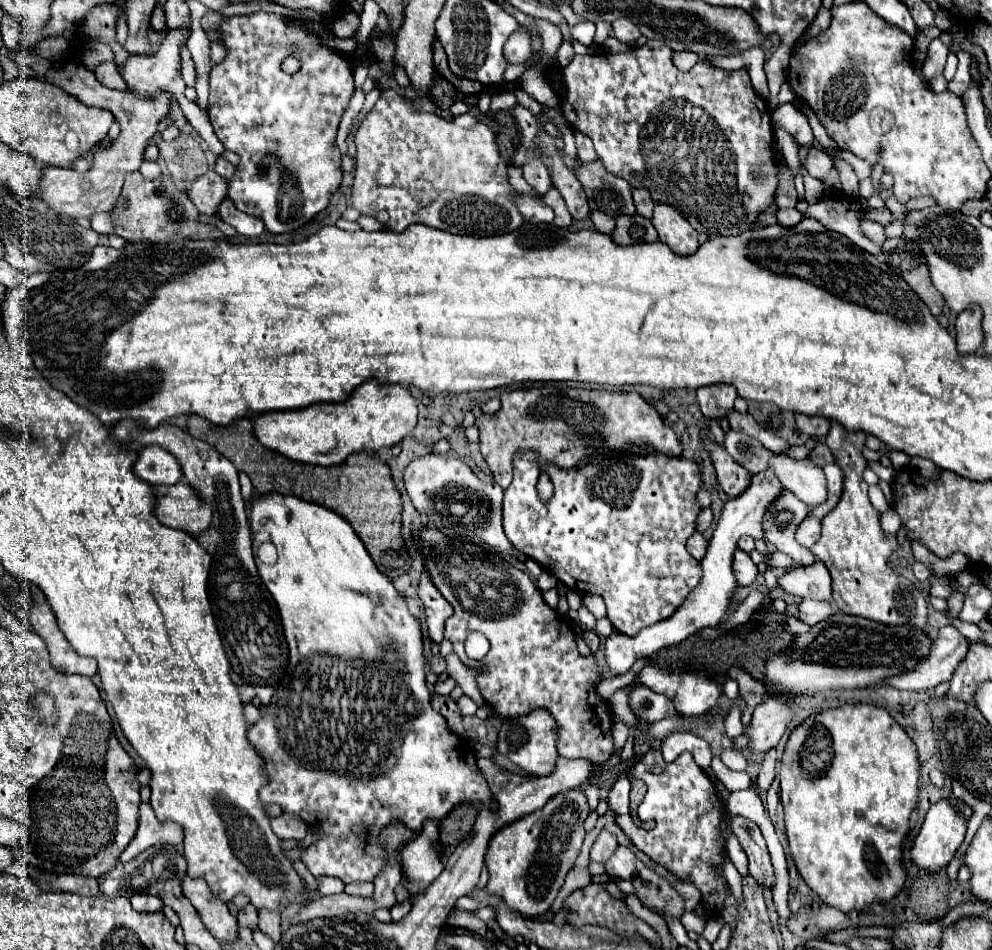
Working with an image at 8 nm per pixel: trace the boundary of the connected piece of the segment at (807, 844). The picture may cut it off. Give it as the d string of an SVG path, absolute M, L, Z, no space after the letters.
M842 705L838 709L828 709L824 713L808 717L802 725L798 725L792 731L780 761L780 801L784 807L786 835L790 841L790 851L798 867L798 873L802 875L806 885L820 897L822 903L836 907L846 915L852 911L864 913L866 907L880 901L890 901L902 891L906 881L906 869L902 865L902 841L910 829L910 815L918 803L918 775L920 775L920 765L918 765L916 745L906 735L906 731L890 717L886 709L878 709L874 705Z

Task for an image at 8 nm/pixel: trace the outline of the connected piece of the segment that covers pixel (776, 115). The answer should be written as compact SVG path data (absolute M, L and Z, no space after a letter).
M784 103L780 105L774 113L772 113L772 121L780 127L784 127L796 141L800 147L804 145L812 145L814 135L812 129L808 125L808 119L804 117L804 113L800 113L792 103Z

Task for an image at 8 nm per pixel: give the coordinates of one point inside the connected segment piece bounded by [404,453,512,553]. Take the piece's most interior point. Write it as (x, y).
(441, 486)

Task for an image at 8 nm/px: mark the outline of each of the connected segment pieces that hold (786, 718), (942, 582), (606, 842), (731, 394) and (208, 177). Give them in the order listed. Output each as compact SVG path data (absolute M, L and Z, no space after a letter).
M768 697L762 701L752 715L750 727L746 729L746 735L750 737L750 751L752 753L766 753L768 749L776 747L780 737L784 735L788 723L794 717L794 707L788 703L782 703L778 699Z
M930 576L927 582L929 584L929 593L932 596L947 600L952 593L952 587L950 585L949 578L947 577L934 578Z
M602 829L602 831L598 833L592 849L590 849L590 857L592 857L592 861L604 863L604 861L608 861L608 859L612 857L612 853L616 851L616 847L618 847L616 837L614 837L612 833L608 833L606 829Z
M708 385L698 389L698 405L702 413L710 419L722 419L736 399L736 389L732 385Z
M208 171L204 177L194 181L188 191L188 197L202 215L214 215L218 205L226 199L226 195L228 183L216 171Z

